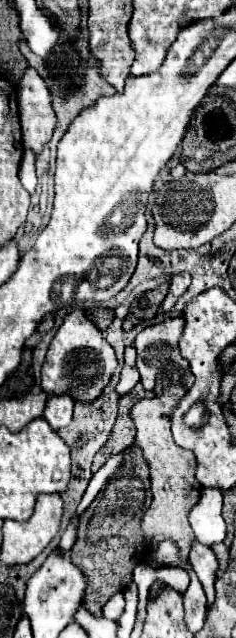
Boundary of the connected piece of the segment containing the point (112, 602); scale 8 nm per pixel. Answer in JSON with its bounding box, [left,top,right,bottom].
[103,592,125,621]

